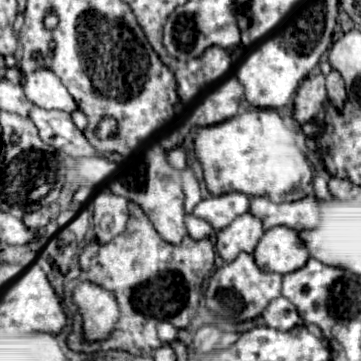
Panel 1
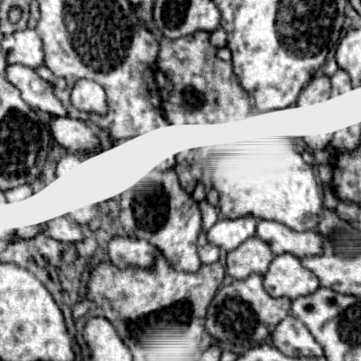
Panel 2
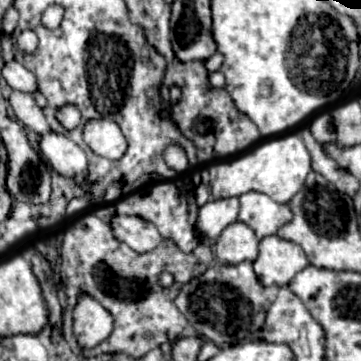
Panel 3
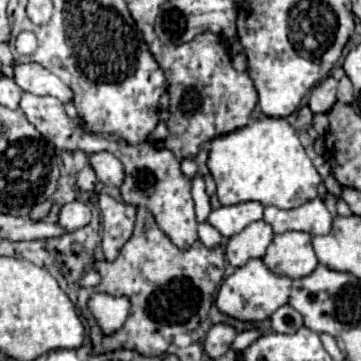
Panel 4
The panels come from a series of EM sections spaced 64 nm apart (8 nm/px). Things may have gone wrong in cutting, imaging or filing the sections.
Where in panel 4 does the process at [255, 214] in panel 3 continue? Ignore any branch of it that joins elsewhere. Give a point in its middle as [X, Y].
[313, 217]

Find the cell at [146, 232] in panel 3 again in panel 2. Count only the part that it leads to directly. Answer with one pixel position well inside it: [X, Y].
[134, 253]

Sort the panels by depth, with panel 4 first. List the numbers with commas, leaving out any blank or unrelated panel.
4, 1, 2, 3

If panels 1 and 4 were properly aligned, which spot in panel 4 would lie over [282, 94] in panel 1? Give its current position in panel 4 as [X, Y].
[292, 105]

